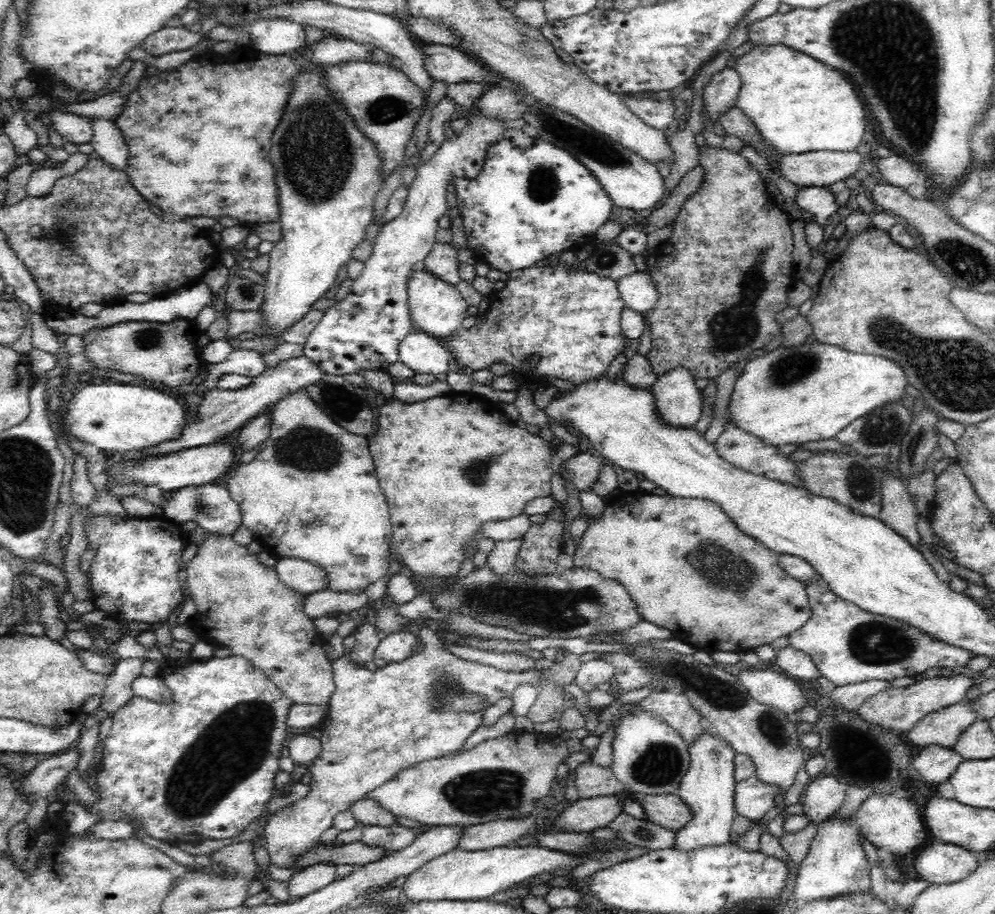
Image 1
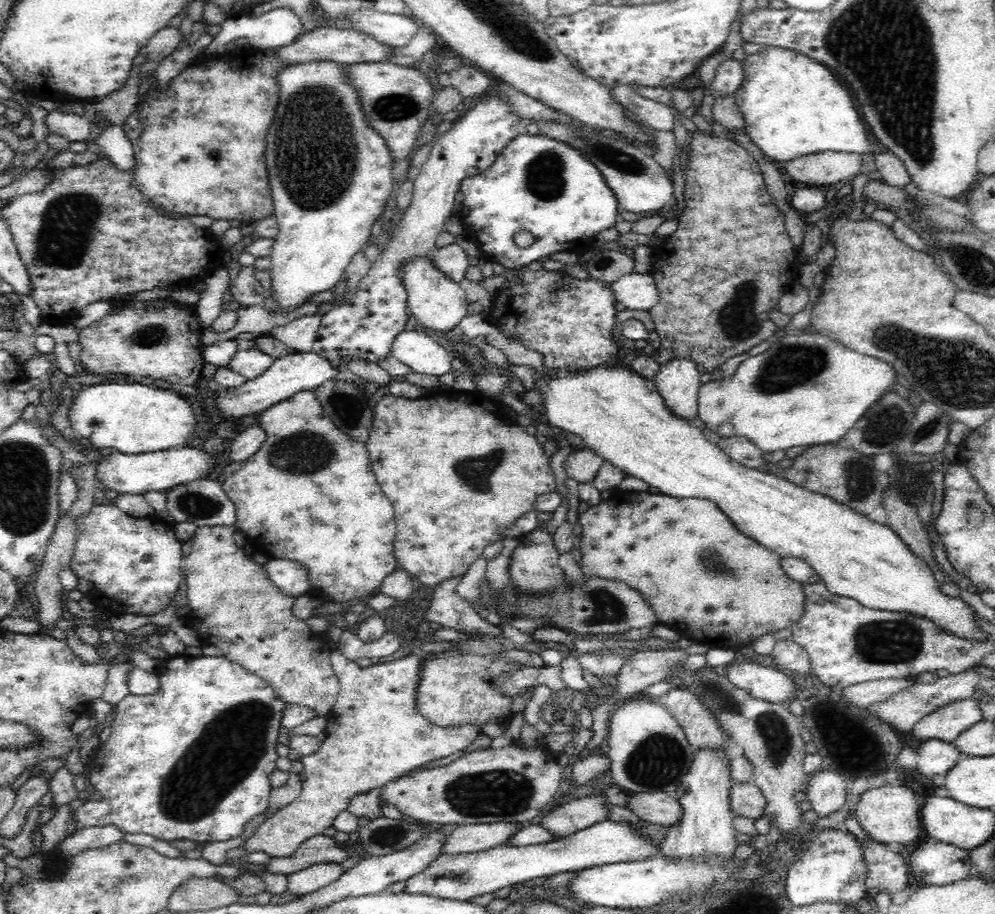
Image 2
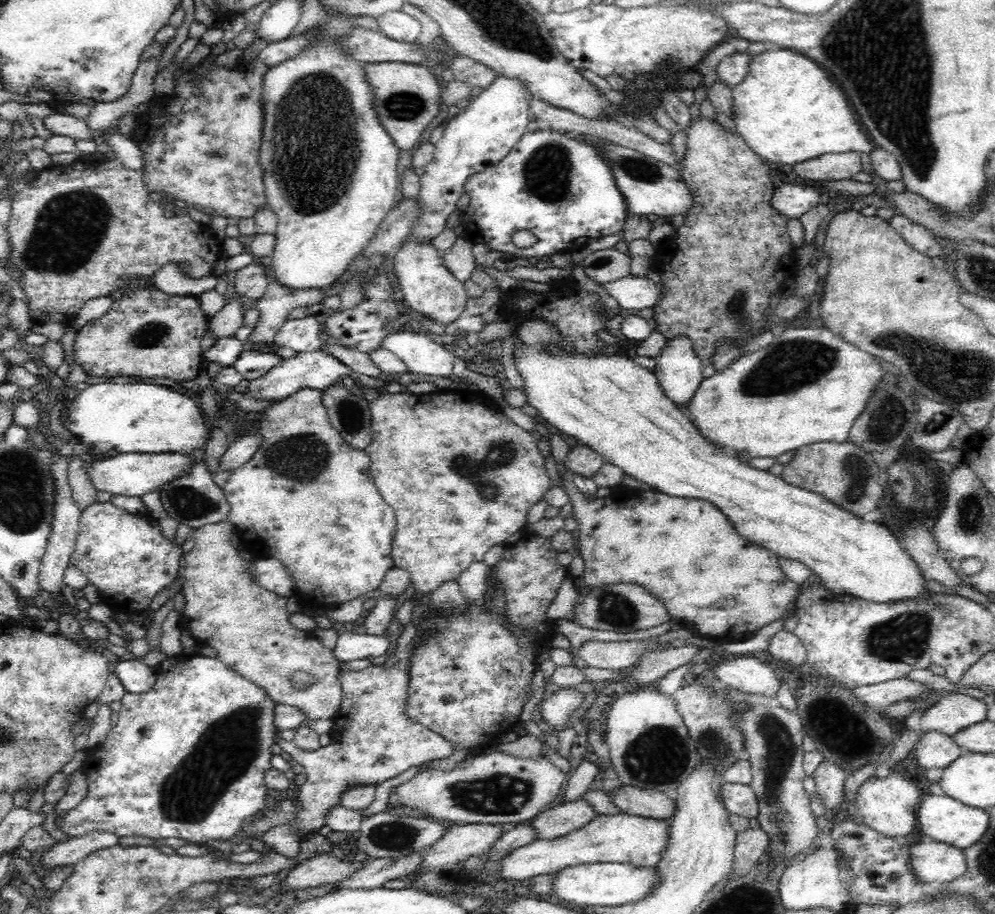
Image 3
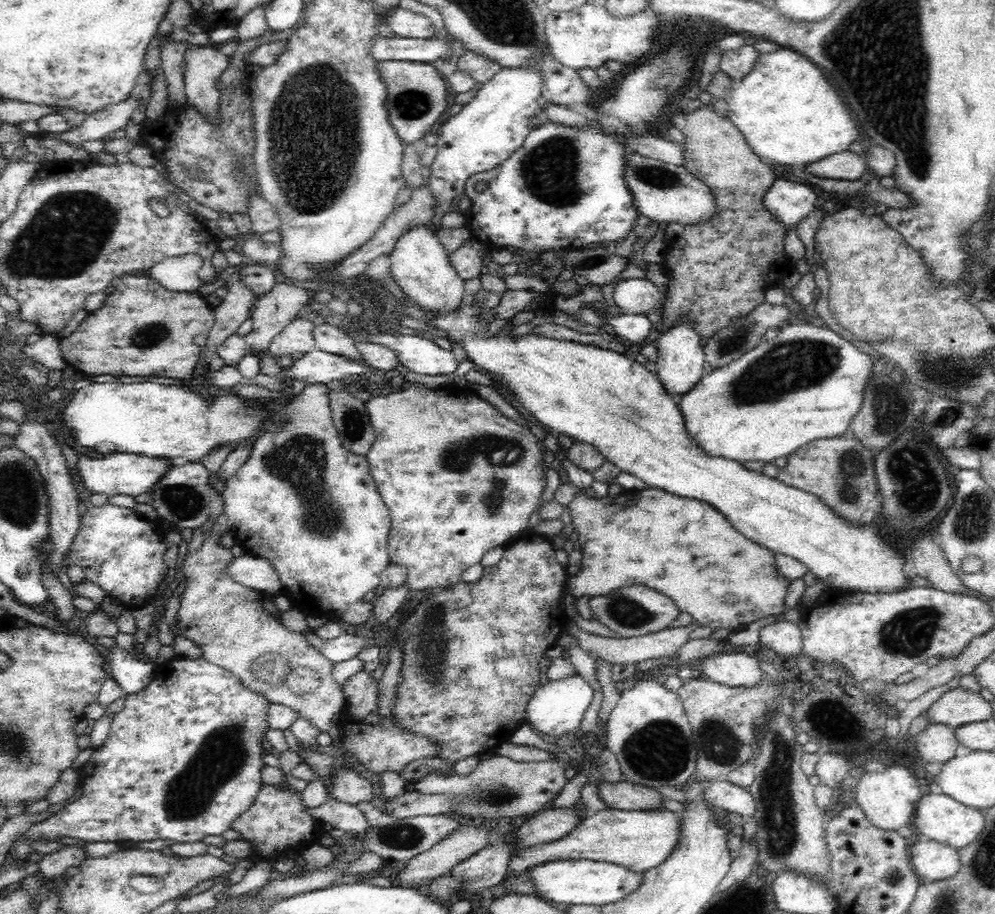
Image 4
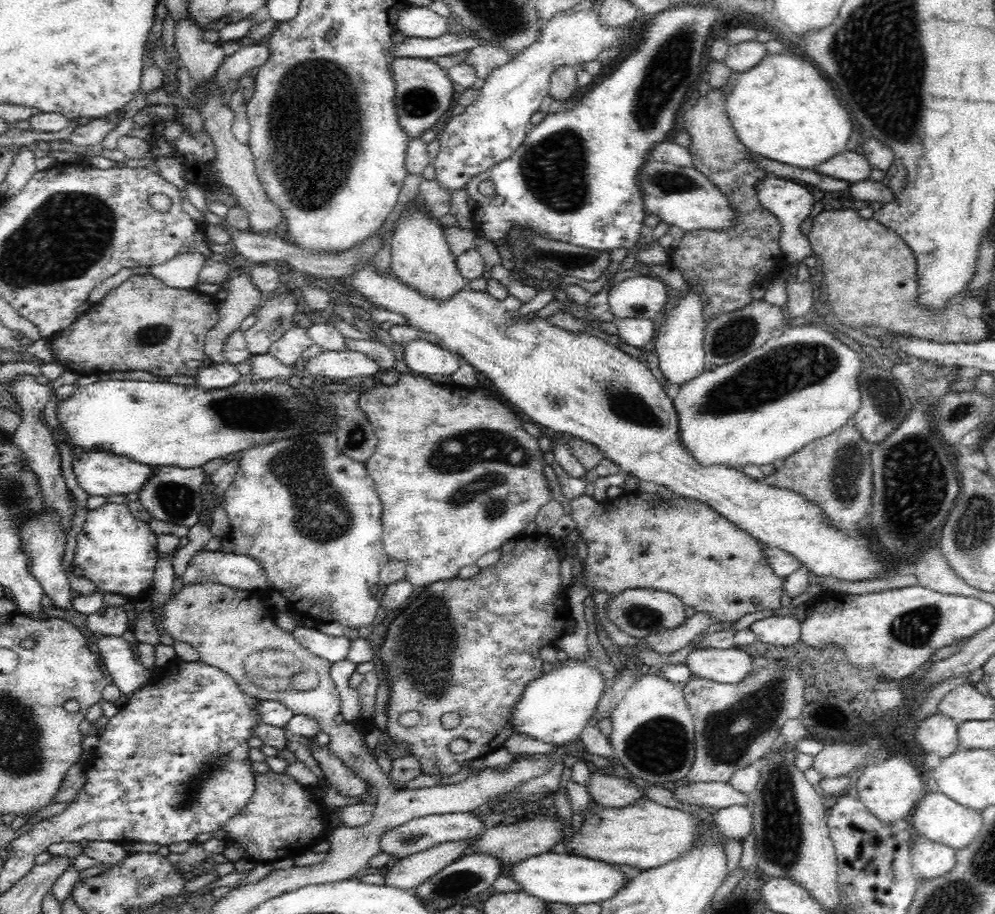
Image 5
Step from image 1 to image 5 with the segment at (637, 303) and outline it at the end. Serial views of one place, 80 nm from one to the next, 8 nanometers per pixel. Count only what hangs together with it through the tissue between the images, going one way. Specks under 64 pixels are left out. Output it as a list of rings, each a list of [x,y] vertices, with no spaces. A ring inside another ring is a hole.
[[[651,274],[628,278],[607,292],[610,313],[617,320],[640,318],[653,322],[668,303],[666,282]]]

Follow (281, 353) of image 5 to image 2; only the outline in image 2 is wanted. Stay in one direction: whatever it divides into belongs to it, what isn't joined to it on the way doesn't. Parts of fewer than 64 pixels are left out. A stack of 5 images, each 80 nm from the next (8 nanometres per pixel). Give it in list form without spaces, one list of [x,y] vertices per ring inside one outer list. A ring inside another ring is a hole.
[[[315,314],[302,316],[286,326],[277,326],[271,330],[271,335],[286,344],[294,352],[305,353],[313,349],[317,332],[321,325],[321,317]]]

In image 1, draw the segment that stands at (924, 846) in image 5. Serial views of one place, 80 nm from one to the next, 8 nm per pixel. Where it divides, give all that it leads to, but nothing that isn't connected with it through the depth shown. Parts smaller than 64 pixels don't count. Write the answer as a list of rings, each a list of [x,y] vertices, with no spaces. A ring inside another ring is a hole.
[[[930,844],[916,851],[914,868],[930,885],[958,882],[979,866],[976,854],[954,844]]]

